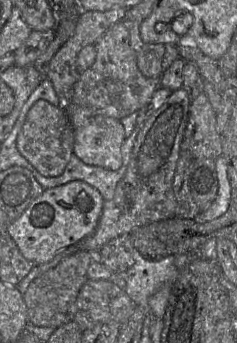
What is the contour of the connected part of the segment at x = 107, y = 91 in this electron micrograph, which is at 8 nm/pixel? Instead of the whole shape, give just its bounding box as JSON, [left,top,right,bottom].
[70,21,160,120]

